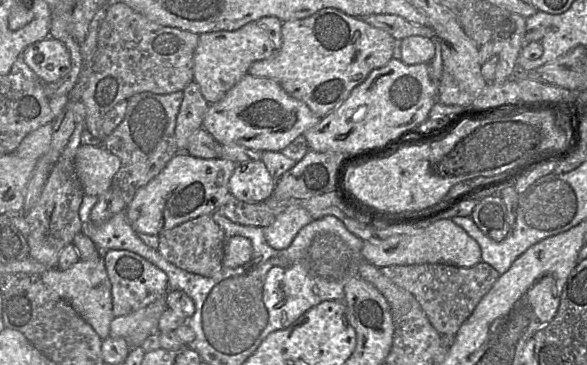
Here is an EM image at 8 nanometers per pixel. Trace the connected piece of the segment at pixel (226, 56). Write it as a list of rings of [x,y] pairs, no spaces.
[[[250,22],[235,31],[215,31],[199,34],[194,54],[193,80],[199,85],[201,94],[208,104],[216,103],[244,75],[250,66],[274,54],[274,47],[266,33]]]

